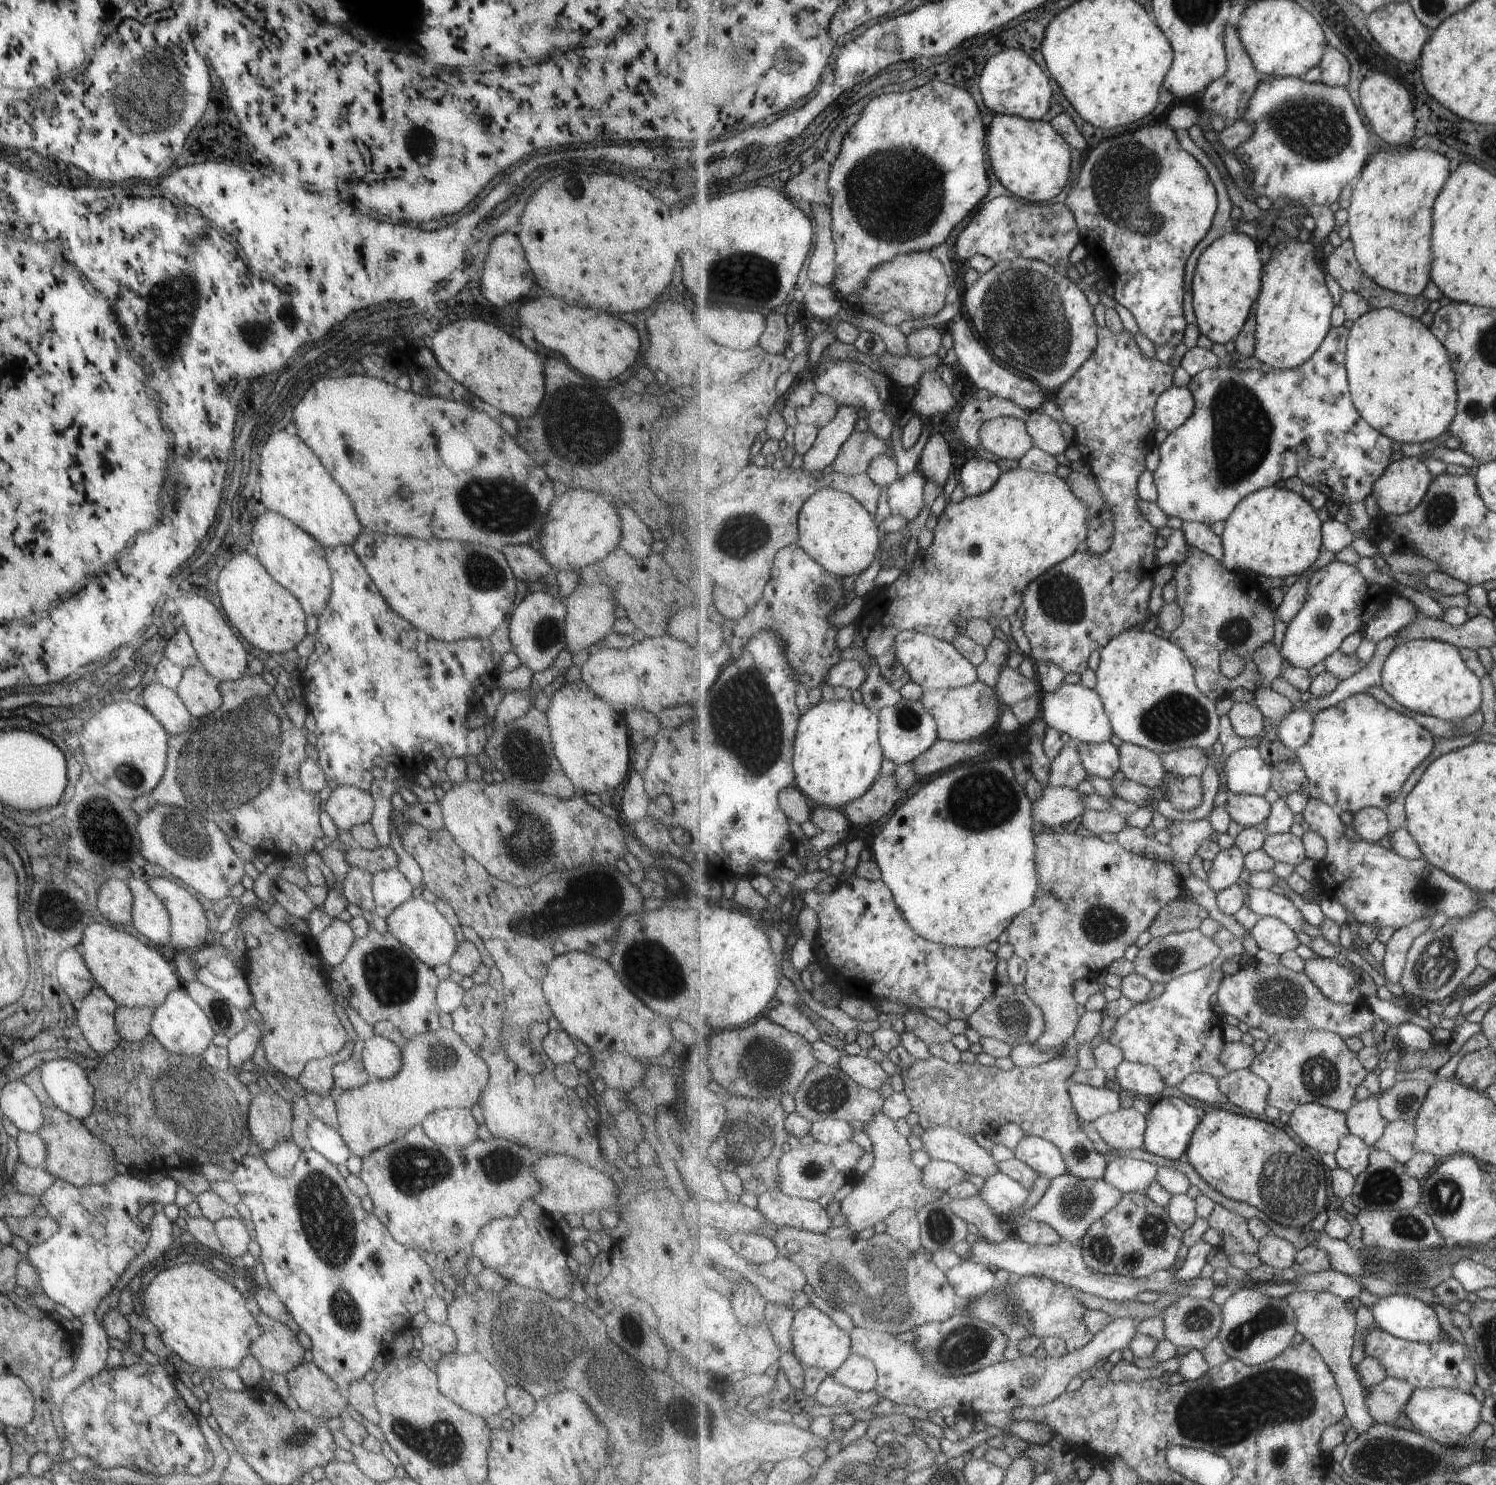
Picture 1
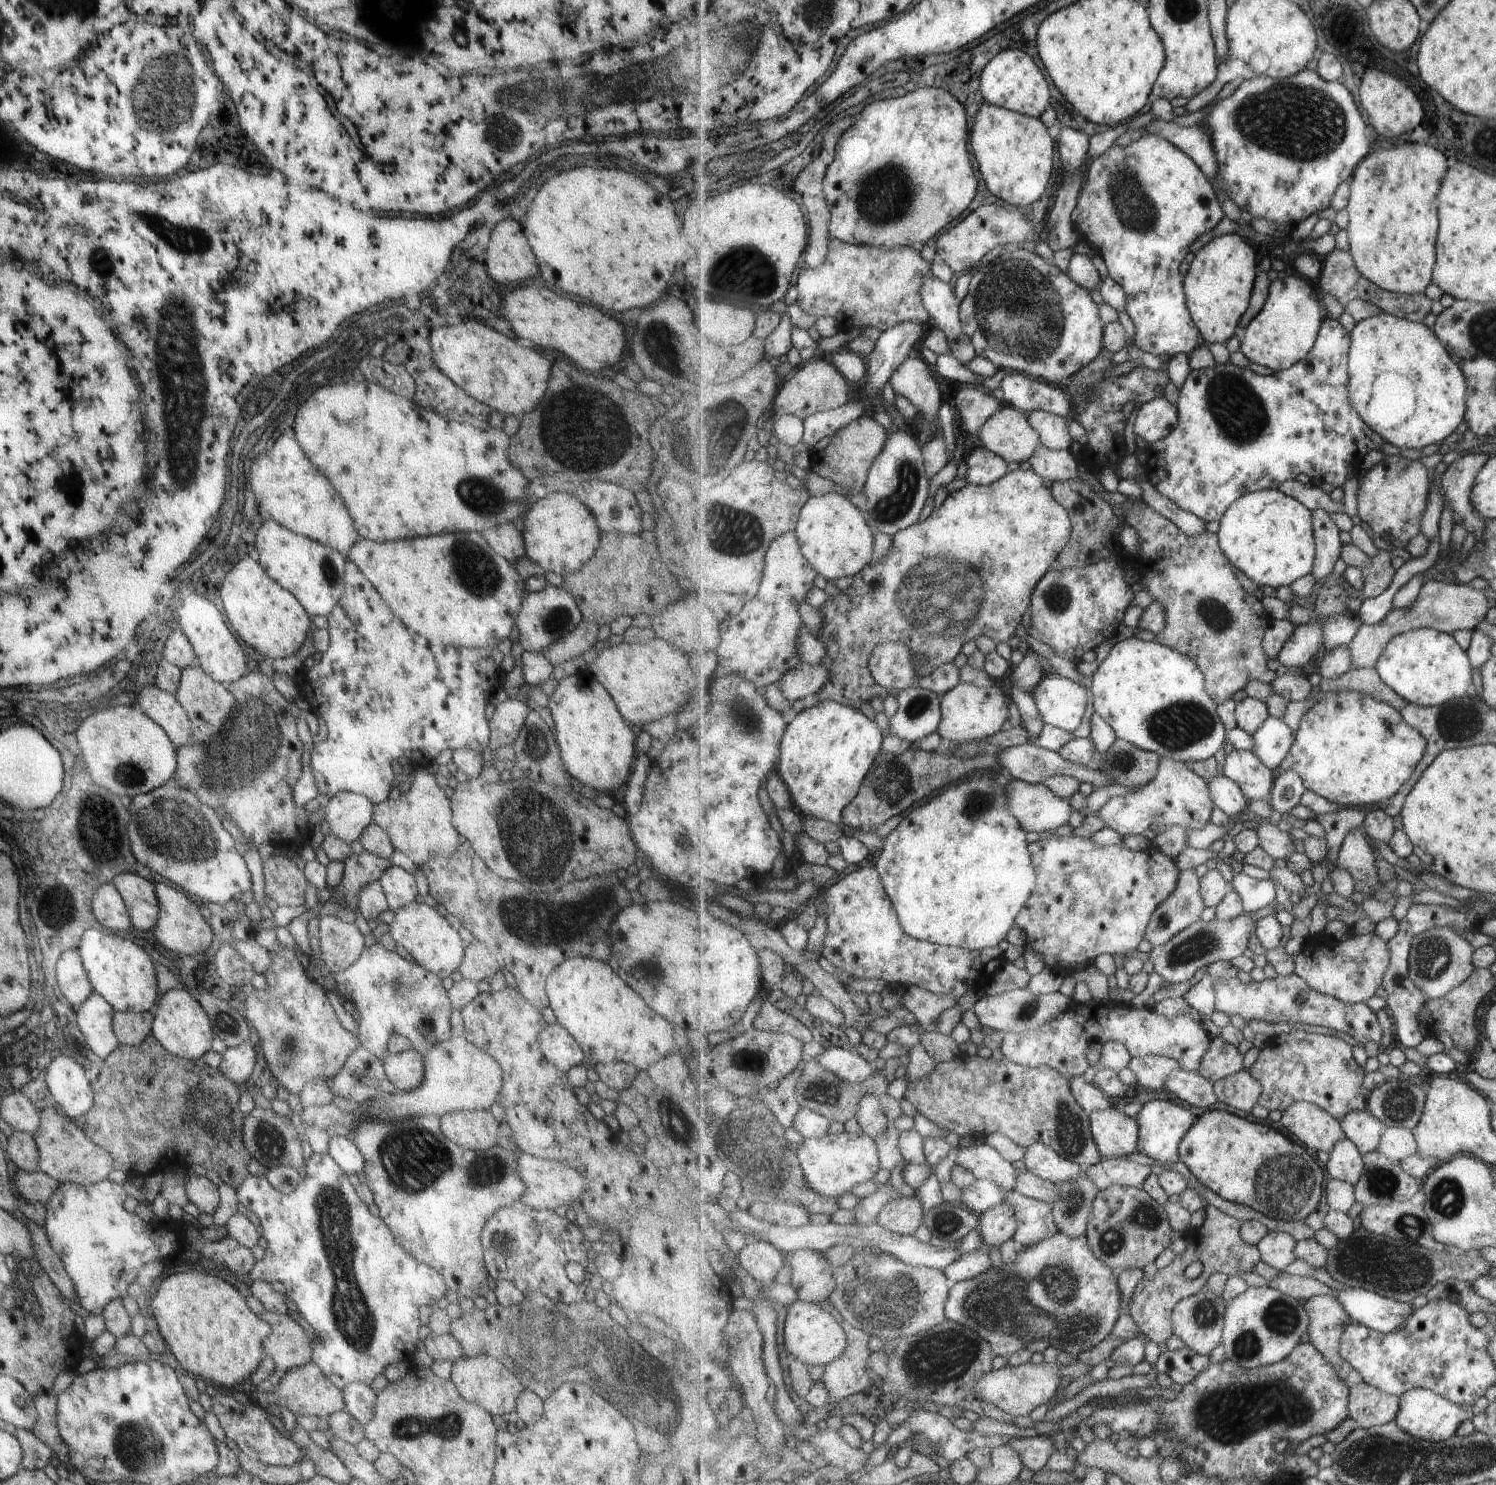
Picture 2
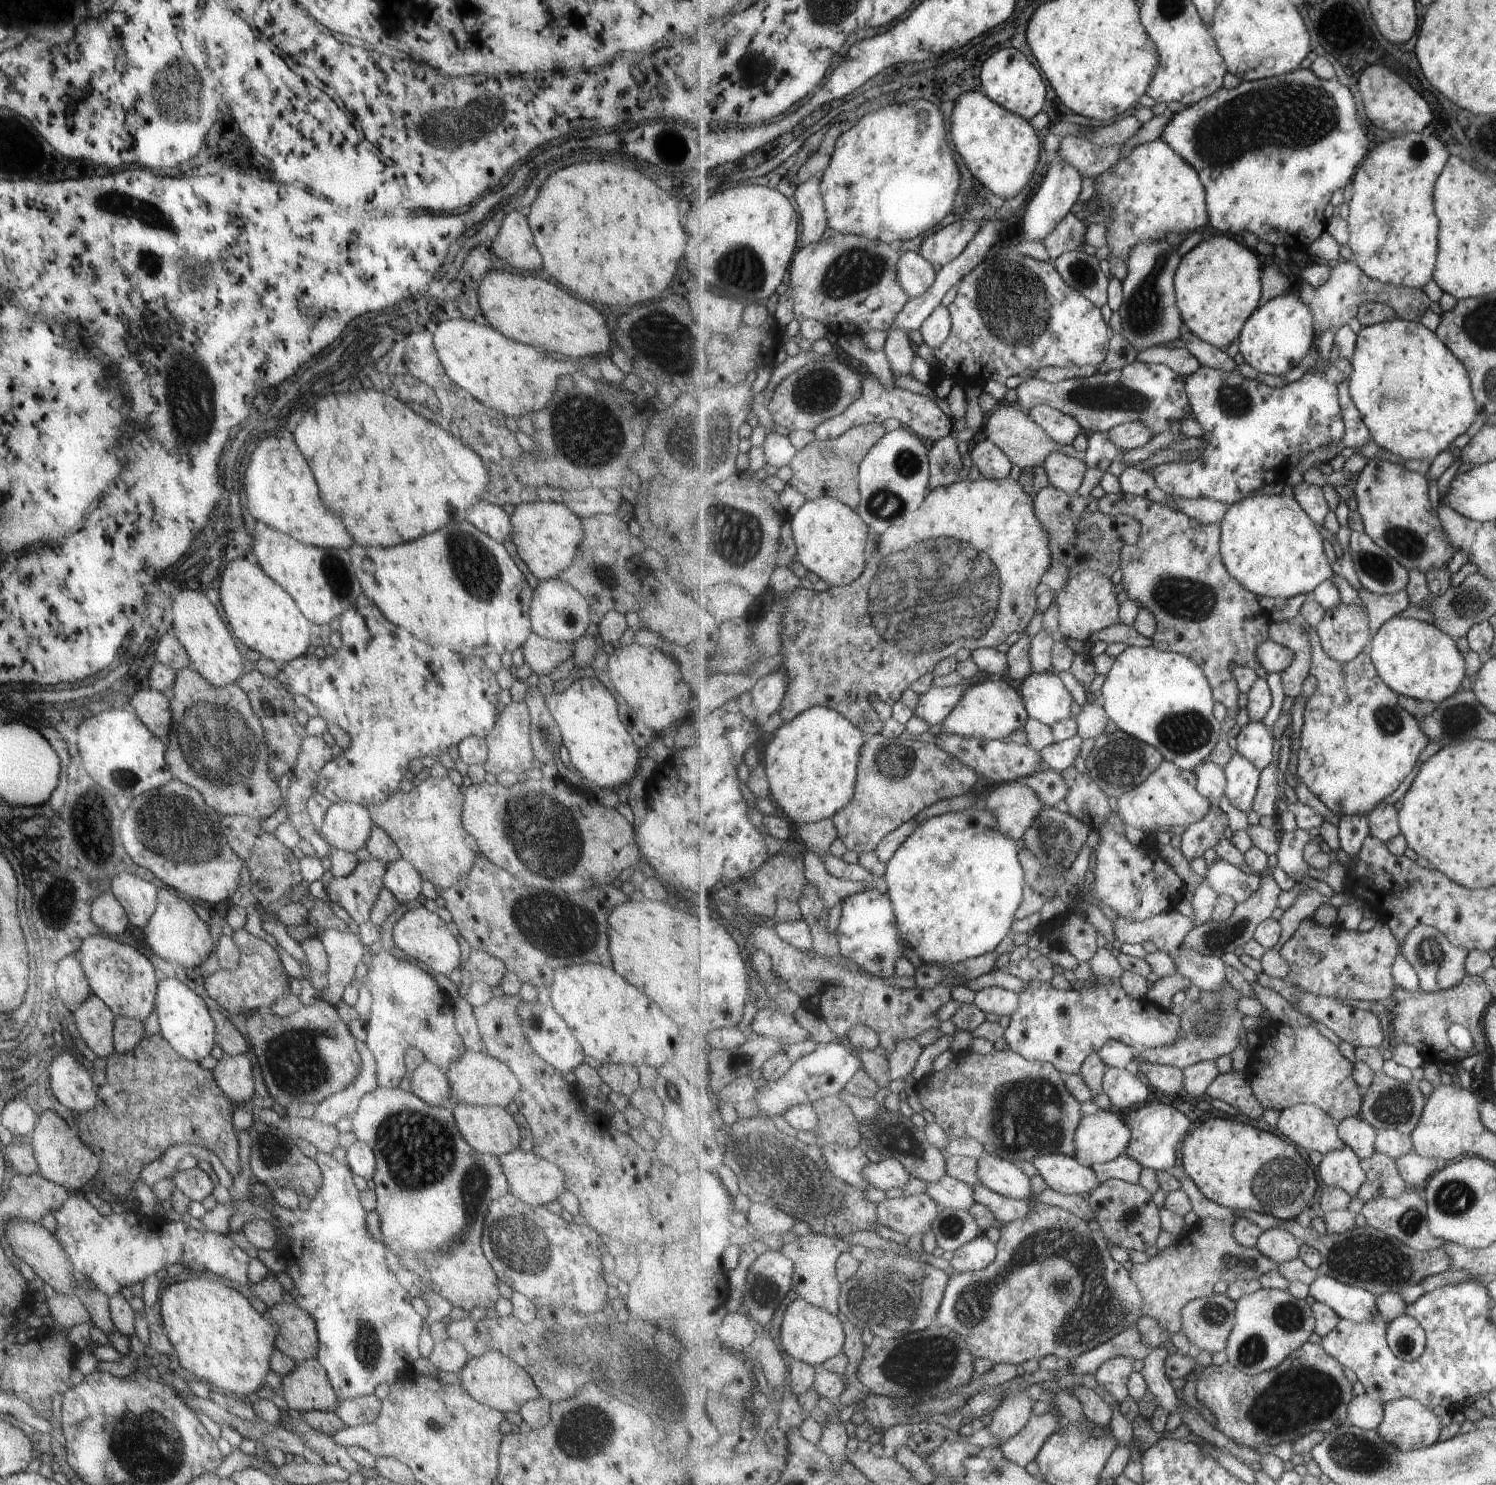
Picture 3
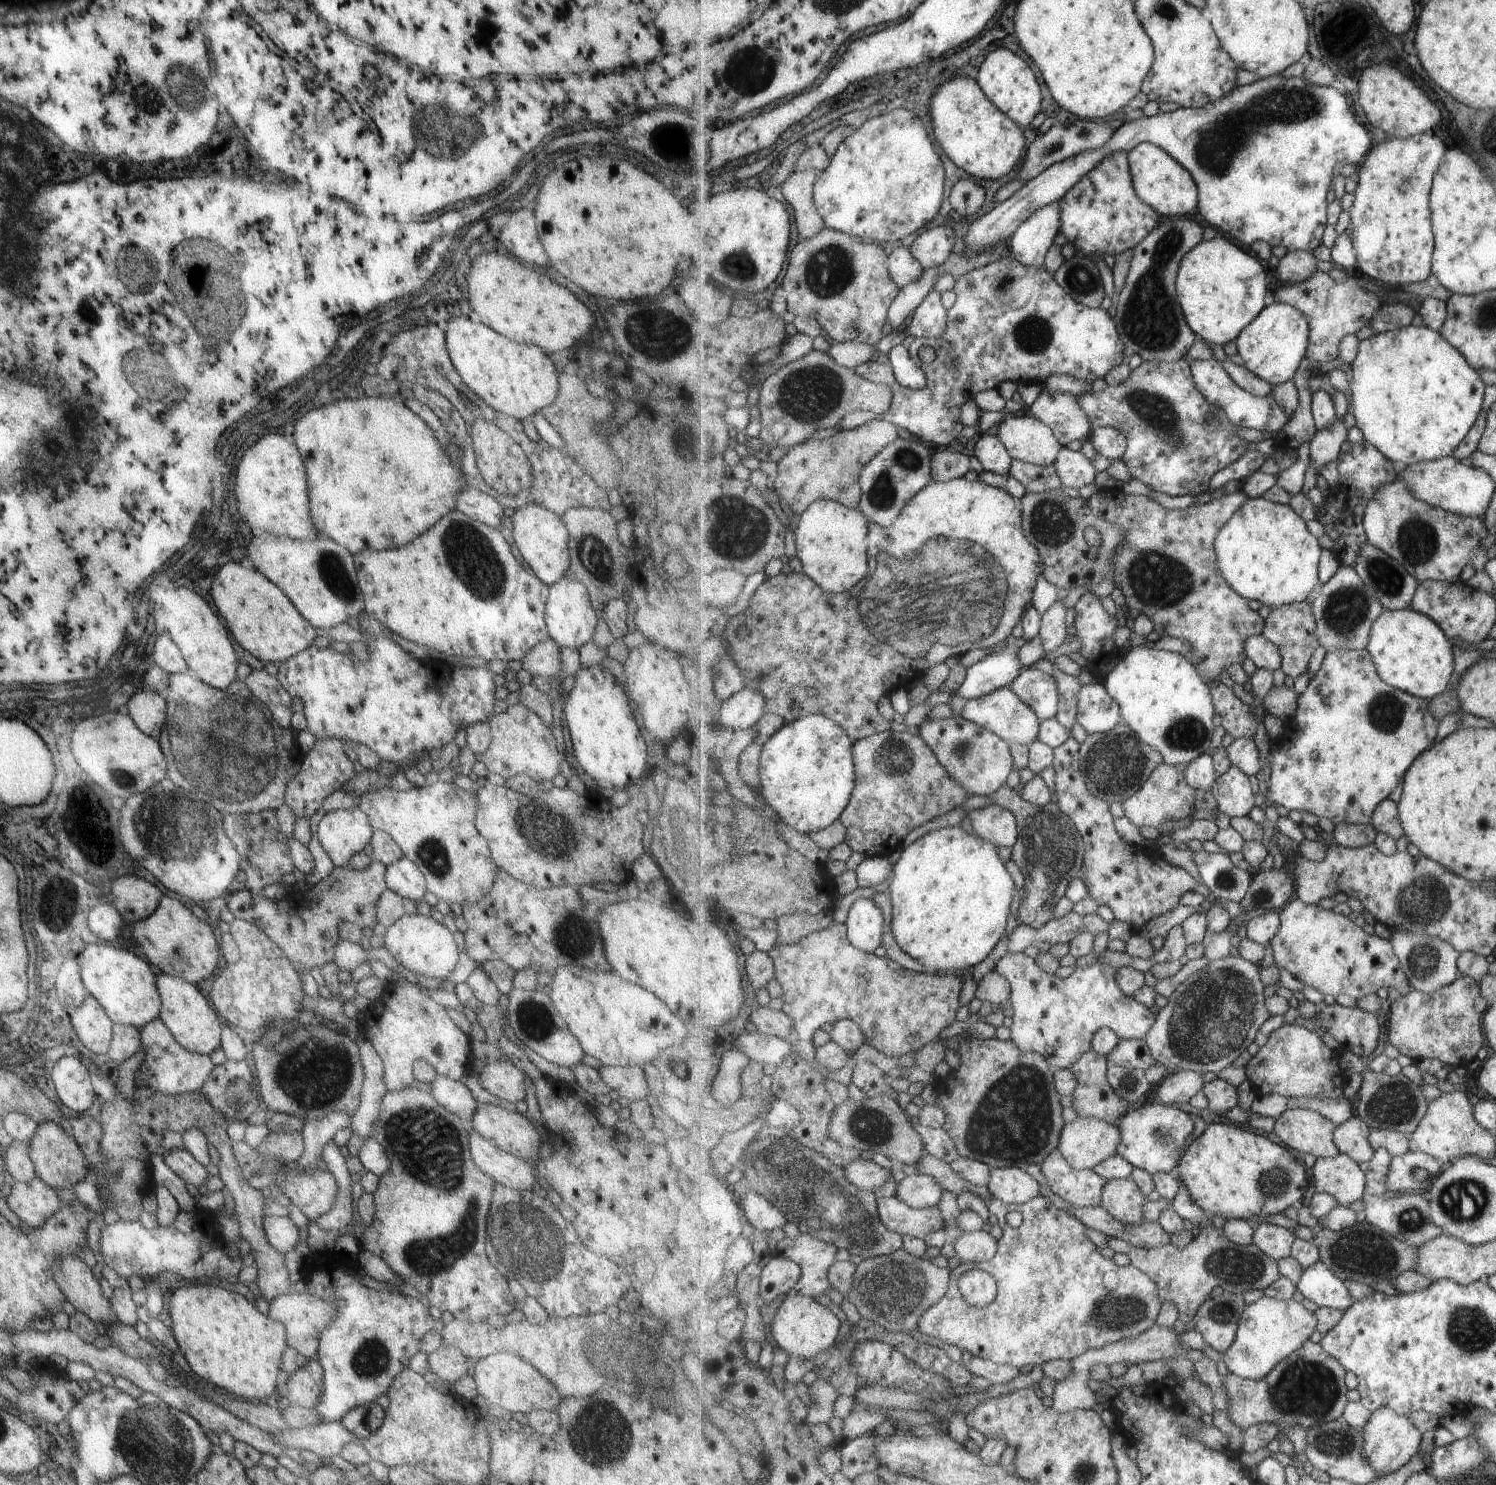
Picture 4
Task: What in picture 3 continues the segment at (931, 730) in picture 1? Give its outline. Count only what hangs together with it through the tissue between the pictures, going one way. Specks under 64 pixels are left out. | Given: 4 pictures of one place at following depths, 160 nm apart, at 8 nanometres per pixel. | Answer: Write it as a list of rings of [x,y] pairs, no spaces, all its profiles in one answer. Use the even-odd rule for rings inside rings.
[[[974,678],[965,679],[952,687],[930,688],[920,694],[920,702],[913,709],[913,715],[927,719],[930,726],[944,721],[959,704],[968,688],[979,683]]]

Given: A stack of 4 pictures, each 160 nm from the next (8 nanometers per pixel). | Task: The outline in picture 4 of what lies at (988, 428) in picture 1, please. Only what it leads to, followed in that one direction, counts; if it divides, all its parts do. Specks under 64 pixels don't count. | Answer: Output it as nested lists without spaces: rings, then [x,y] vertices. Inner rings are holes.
[[[1026,410],[1016,413],[1004,412],[1002,420],[993,429],[994,433],[1005,443],[1014,460],[1031,463],[1038,467],[1055,465],[1062,449],[1056,432],[1041,419]]]

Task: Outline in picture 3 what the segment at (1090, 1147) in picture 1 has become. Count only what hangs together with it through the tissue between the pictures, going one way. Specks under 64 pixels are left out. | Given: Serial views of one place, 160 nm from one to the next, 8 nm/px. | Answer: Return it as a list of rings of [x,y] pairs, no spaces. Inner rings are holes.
[[[1011,1048],[993,1050],[988,1055],[969,1051],[957,1055],[942,1070],[925,1076],[917,1085],[921,1106],[929,1110],[950,1138],[974,1138],[984,1143],[988,1153],[1009,1162],[1034,1162],[1038,1156],[1050,1154],[1076,1155],[1075,1131],[1084,1116],[1081,1104],[1069,1092],[1065,1076],[1050,1062],[1030,1061]]]

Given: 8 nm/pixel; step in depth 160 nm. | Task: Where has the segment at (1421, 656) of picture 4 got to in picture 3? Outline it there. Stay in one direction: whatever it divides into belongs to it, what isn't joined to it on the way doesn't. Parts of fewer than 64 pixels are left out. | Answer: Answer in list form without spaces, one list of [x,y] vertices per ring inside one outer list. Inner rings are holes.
[[[1395,615],[1380,626],[1368,651],[1381,678],[1398,695],[1442,703],[1459,692],[1466,677],[1467,664],[1455,641],[1437,624]]]

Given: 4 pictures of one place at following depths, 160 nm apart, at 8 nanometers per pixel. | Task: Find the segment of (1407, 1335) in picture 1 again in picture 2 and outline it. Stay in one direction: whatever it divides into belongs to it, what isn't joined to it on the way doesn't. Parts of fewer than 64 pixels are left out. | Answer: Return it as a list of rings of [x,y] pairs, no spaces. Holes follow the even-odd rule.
[[[1347,1287],[1337,1291],[1333,1295],[1343,1305],[1343,1308],[1350,1314],[1353,1323],[1359,1323],[1373,1330],[1390,1333],[1397,1331],[1405,1326],[1405,1320],[1413,1312],[1411,1303],[1404,1303],[1387,1297],[1381,1296],[1378,1292],[1362,1289],[1359,1287]]]

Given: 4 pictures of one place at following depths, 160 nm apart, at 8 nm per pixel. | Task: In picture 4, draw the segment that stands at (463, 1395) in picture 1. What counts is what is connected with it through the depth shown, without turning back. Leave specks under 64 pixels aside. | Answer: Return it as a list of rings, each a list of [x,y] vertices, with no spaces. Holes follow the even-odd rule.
[[[509,1351],[491,1353],[470,1361],[469,1374],[474,1380],[478,1398],[485,1399],[491,1405],[499,1405],[510,1413],[525,1415],[529,1411],[539,1409],[555,1411],[563,1398],[552,1382]]]

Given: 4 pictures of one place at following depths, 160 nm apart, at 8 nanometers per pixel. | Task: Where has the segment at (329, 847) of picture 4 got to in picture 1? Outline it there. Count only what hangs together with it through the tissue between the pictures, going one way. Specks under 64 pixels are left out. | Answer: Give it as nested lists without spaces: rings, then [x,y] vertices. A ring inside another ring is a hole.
[[[336,786],[330,790],[325,802],[325,812],[336,830],[349,832],[352,826],[366,823],[371,818],[373,800],[367,788]]]

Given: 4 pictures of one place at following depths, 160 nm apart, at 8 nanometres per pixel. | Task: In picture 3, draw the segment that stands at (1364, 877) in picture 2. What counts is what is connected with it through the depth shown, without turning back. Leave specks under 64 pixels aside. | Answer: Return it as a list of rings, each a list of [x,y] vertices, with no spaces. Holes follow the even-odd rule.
[[[1345,815],[1339,821],[1338,842],[1351,858],[1362,849],[1365,839],[1371,834],[1370,820],[1365,815]]]

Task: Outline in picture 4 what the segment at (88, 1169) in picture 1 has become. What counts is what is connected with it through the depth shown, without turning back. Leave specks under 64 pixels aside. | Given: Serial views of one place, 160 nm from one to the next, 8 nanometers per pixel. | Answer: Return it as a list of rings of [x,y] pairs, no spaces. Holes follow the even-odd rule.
[[[54,1122],[39,1123],[27,1143],[28,1157],[32,1162],[35,1177],[42,1180],[47,1186],[56,1189],[69,1189],[89,1175],[87,1164],[85,1164],[83,1155],[74,1138],[71,1138]]]

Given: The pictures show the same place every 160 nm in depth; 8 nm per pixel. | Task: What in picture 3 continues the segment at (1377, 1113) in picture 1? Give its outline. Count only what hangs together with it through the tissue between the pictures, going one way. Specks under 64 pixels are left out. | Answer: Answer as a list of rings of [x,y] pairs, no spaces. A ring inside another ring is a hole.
[[[1349,1117],[1339,1123],[1341,1140],[1356,1153],[1361,1159],[1368,1159],[1376,1153],[1376,1136],[1378,1130],[1369,1124],[1365,1119],[1359,1117]]]

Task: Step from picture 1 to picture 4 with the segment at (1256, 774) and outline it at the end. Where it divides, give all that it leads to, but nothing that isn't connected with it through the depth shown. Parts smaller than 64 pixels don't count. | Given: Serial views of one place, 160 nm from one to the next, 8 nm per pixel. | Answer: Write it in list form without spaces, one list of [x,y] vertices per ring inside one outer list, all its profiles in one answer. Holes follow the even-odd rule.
[[[1235,765],[1223,776],[1217,777],[1211,790],[1217,807],[1231,819],[1246,817],[1259,804],[1248,774]]]

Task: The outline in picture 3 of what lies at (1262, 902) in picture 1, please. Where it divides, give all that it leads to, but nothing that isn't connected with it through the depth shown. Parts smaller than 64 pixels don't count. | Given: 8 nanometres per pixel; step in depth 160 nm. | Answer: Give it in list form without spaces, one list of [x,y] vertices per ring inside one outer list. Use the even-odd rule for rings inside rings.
[[[1220,858],[1209,865],[1204,880],[1220,895],[1233,897],[1239,904],[1251,899],[1261,888],[1262,877]]]

